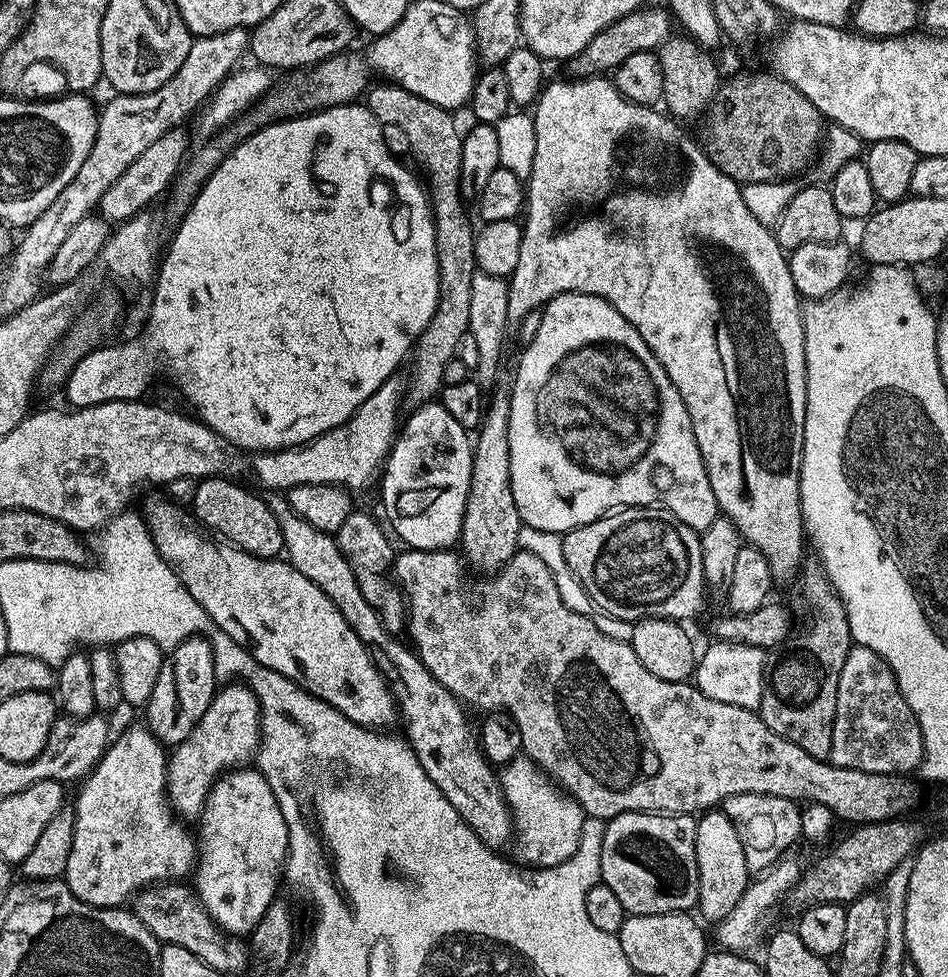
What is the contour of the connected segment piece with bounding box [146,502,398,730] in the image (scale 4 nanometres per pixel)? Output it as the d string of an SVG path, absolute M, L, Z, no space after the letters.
M160 502L156 511L146 516L146 528L152 537L152 545L160 551L160 556L172 567L186 590L196 597L209 621L213 625L216 623L215 627L219 631L244 649L249 649L262 666L299 685L309 696L328 704L361 728L380 730L383 724L394 723L396 716L398 720L398 701L392 695L383 672L373 664L368 647L358 638L358 634L354 634L354 630L350 630L350 622L342 618L338 606L334 606L334 602L330 602L330 598L326 598L326 594L322 594L322 590L318 590L310 578L303 576L291 563L261 562L233 547L225 546L209 538L189 520L184 517L182 509Z

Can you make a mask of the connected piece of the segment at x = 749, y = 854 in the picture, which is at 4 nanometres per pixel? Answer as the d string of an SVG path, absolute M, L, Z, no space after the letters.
M747 792L725 800L722 810L732 819L740 835L742 850L746 854L749 873L764 874L780 863L784 852L796 839L801 839L800 814L797 801L774 794Z

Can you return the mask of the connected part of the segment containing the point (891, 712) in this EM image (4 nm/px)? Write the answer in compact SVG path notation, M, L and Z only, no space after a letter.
M853 643L842 664L840 682L844 686L852 684L852 692L841 690L838 694L831 763L839 768L893 774L904 770L900 768L915 769L924 759L924 739L890 665L874 650Z

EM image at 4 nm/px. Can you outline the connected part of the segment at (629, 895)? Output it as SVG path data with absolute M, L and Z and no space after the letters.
M623 812L607 821L598 859L600 880L622 902L628 916L688 912L700 899L696 822L692 814Z

